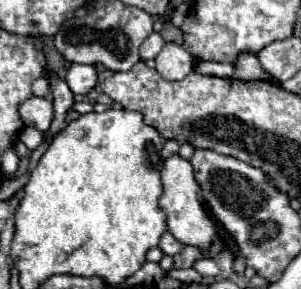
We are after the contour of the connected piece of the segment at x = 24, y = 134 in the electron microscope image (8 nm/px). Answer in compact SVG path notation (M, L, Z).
M24 127L18 135L18 139L32 151L36 149L40 143L42 143L42 133L36 129L36 127Z

